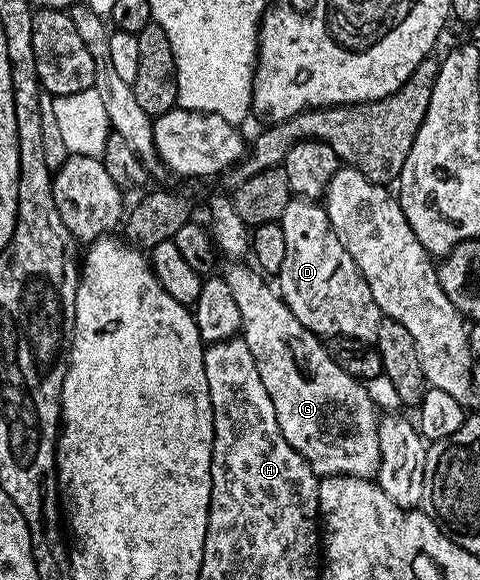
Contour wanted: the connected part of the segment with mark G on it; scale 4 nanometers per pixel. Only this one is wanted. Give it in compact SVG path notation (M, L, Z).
M226 260L224 264L223 280L239 306L240 336L244 337L247 347L251 347L255 367L259 367L259 379L263 379L263 387L267 387L267 395L271 395L271 407L275 407L275 419L279 419L279 431L283 431L283 439L287 439L287 443L291 443L291 447L295 447L295 451L303 455L303 459L318 478L372 478L381 462L377 430L379 410L373 404L364 384L347 375L347 371L343 371L343 367L339 367L331 359L325 349L325 341L318 334L303 327L299 319L295 319L280 292L274 286L272 289L260 272L252 268L249 270L245 266L247 264L240 260Z

